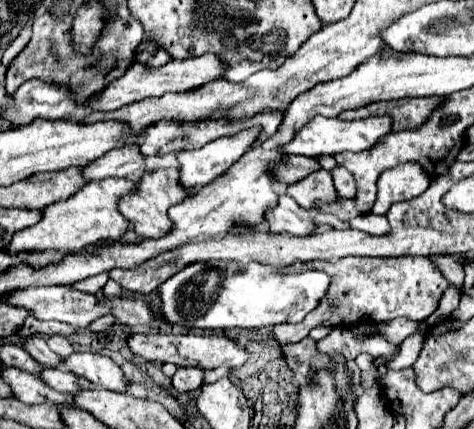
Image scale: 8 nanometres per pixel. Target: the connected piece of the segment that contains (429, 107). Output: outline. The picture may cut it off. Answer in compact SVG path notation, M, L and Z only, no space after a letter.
M414 97L414 99L370 103L366 107L347 110L346 113L341 113L339 118L353 120L364 119L370 115L390 115L392 117L392 131L414 129L428 119L428 115L436 109L436 105L440 101L442 101L440 97Z

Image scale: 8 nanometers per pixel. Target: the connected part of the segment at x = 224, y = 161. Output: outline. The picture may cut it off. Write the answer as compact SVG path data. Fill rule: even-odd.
M244 129L230 137L218 137L206 143L202 149L194 151L178 151L180 163L180 185L184 189L196 191L212 183L218 175L228 171L254 143L258 129Z

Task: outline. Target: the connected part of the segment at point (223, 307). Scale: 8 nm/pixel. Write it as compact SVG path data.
M236 261L194 263L178 271L160 287L162 315L186 329L260 329L280 323L300 323L328 293L332 277L318 269L282 275L272 265L238 265Z

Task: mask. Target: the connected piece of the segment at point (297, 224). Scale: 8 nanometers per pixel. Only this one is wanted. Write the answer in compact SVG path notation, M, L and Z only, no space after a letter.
M280 197L280 203L274 209L270 209L266 221L272 233L290 233L304 237L314 231L310 213L290 197Z

